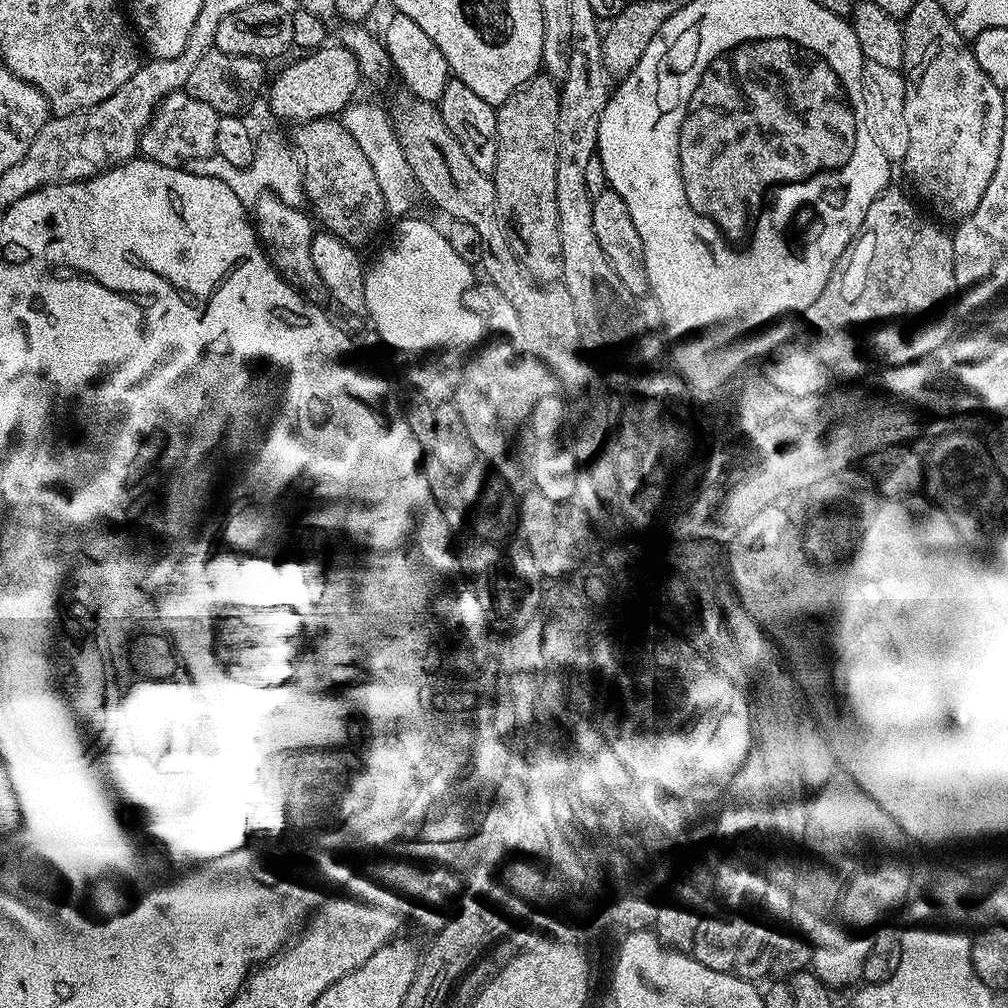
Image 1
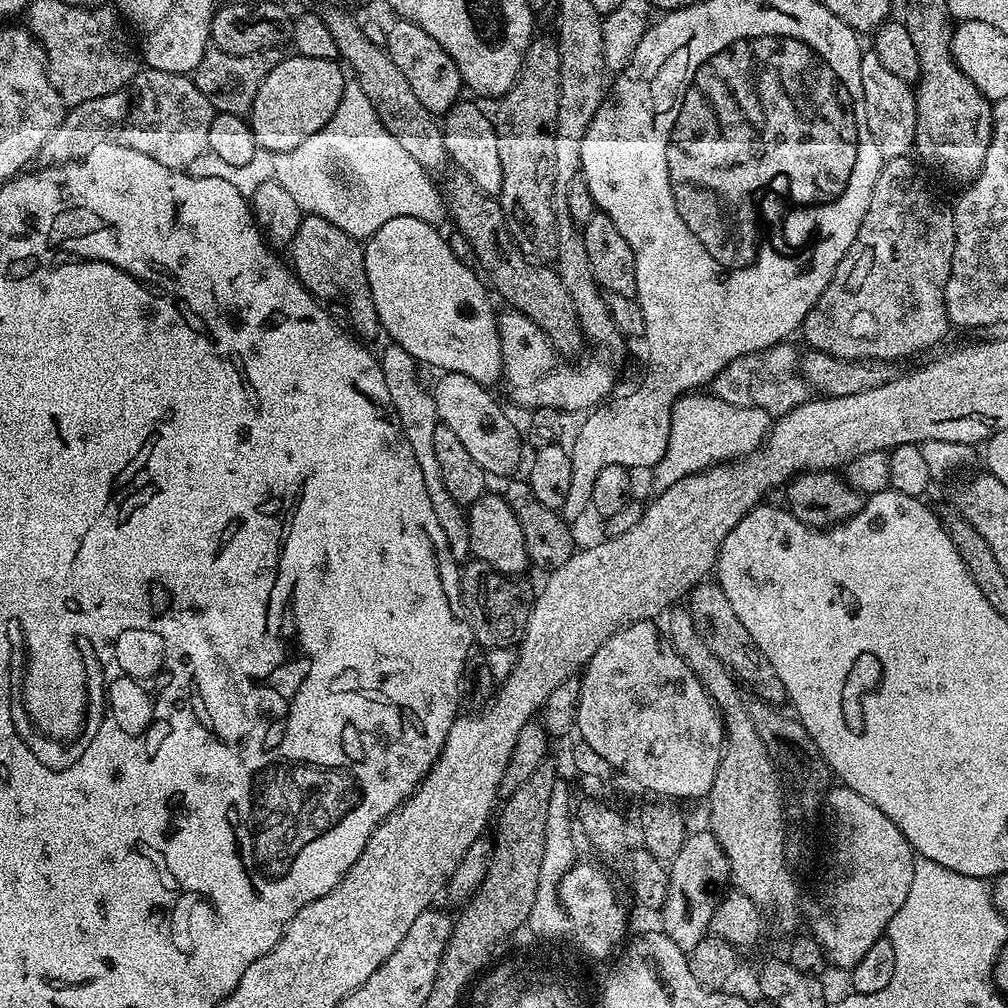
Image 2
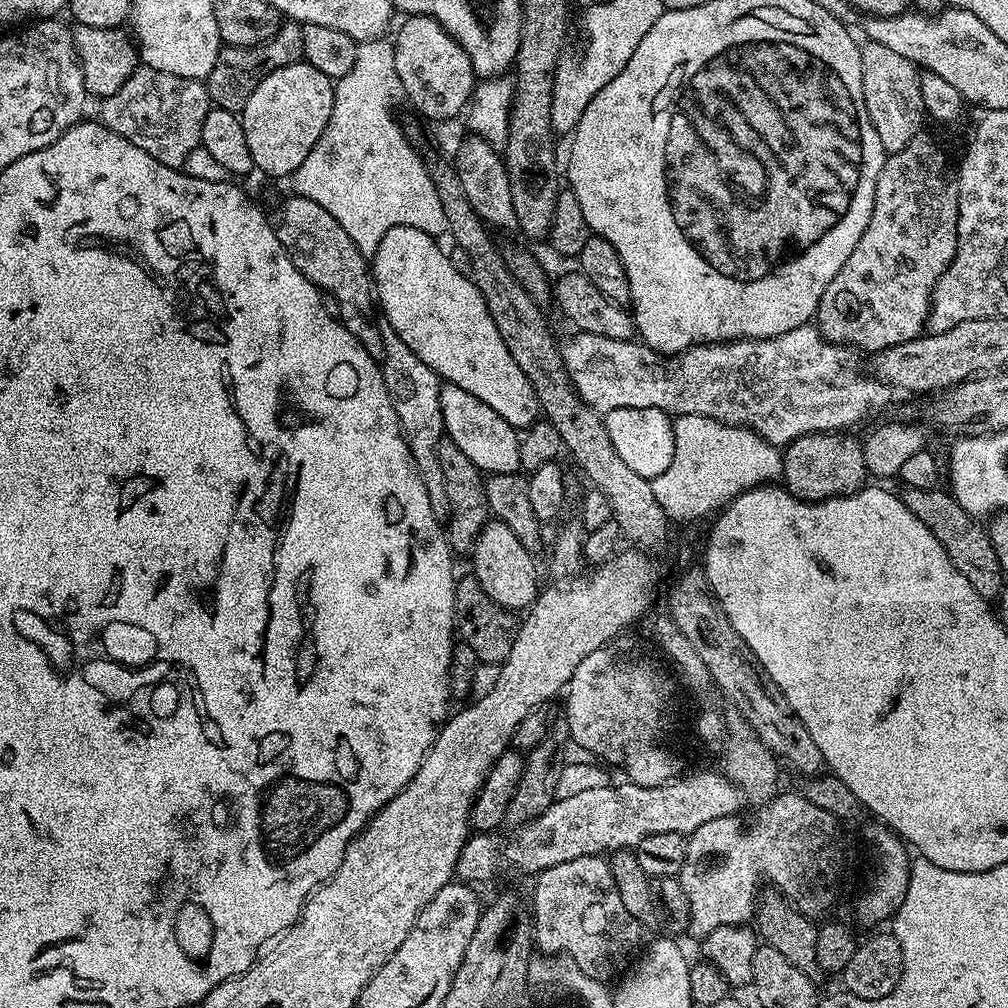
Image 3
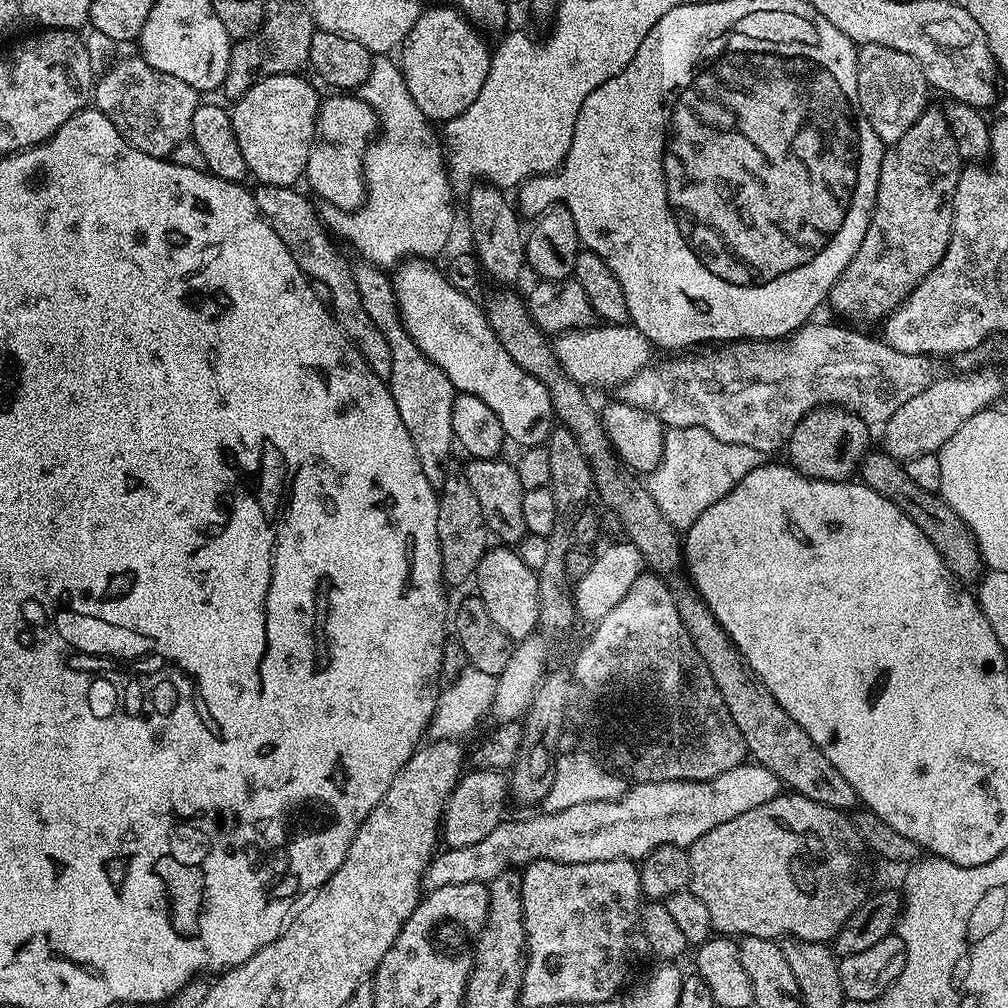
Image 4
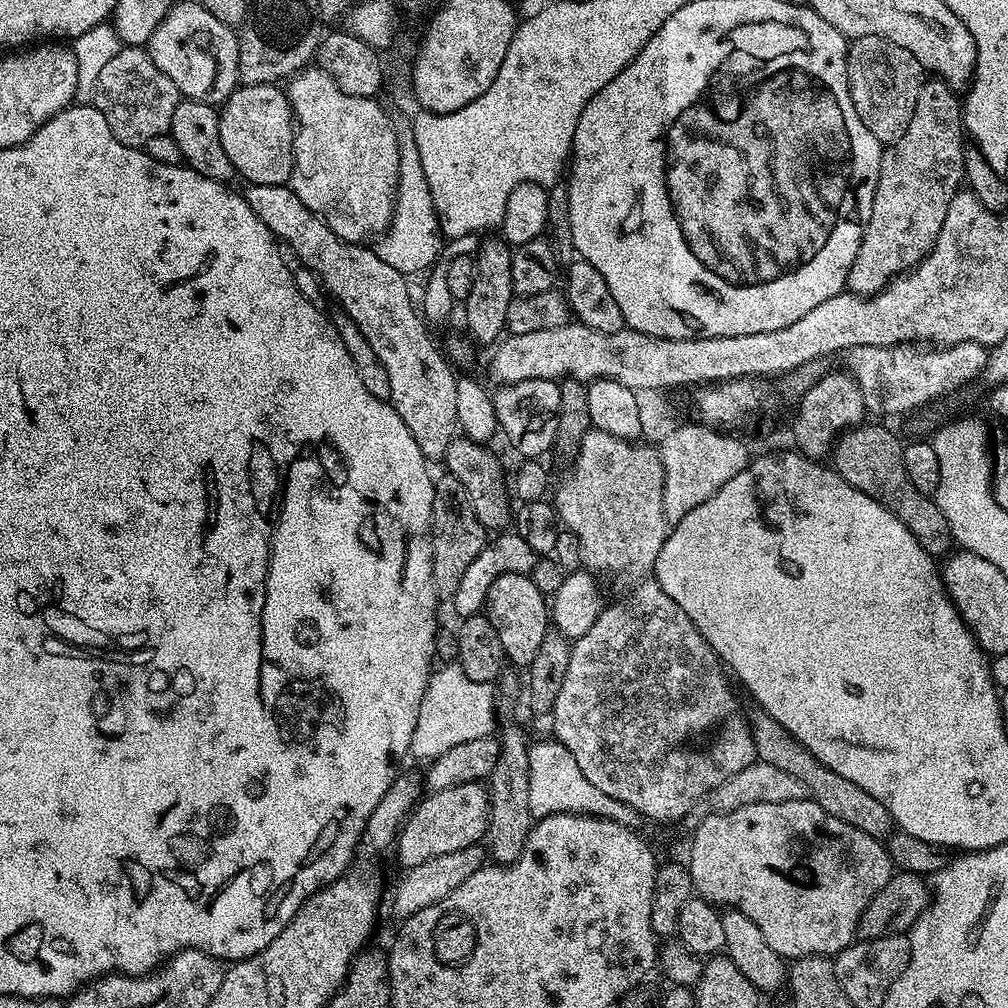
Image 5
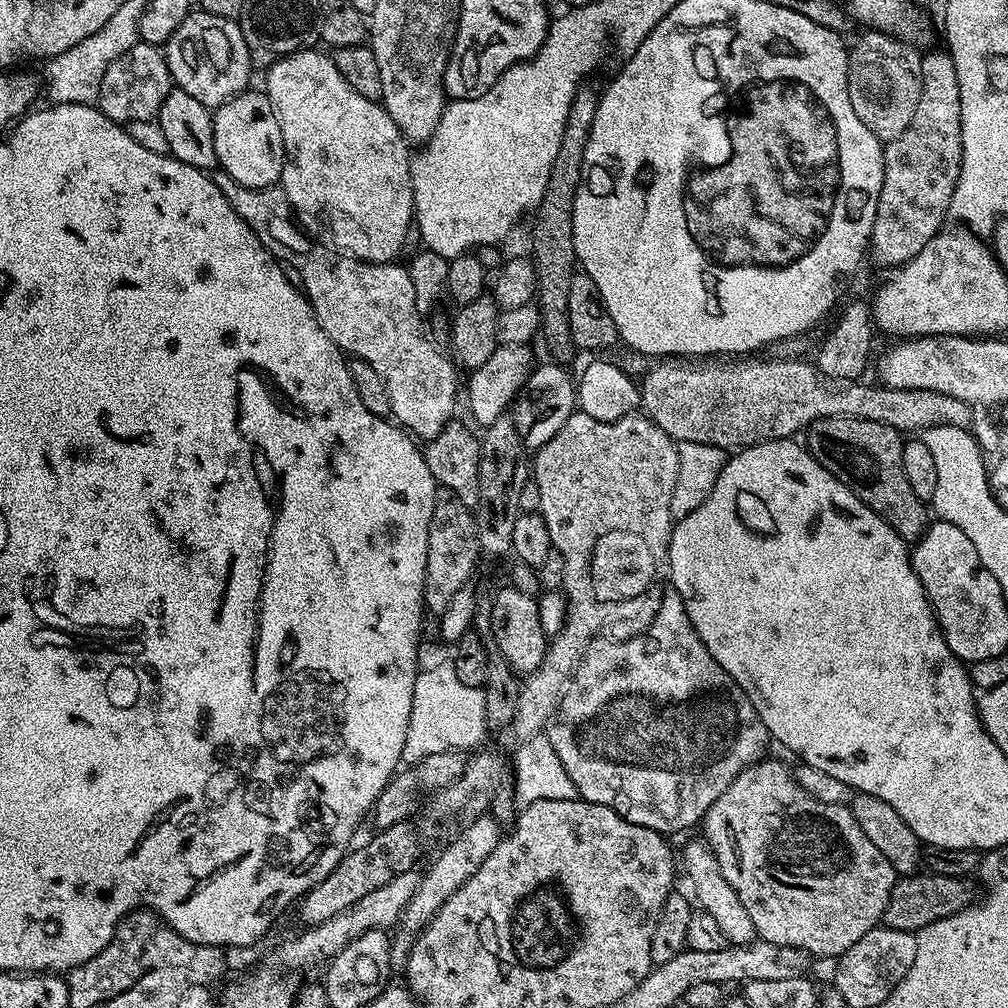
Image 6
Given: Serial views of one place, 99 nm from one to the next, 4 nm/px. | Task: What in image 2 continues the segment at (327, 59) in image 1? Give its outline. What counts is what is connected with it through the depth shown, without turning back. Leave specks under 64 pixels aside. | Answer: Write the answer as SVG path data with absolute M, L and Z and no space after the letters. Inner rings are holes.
M291 55L281 58L274 70L266 74L262 86L258 86L258 98L254 98L250 113L252 133L257 149L265 152L294 150L310 134L318 134L330 122L334 110L338 110L338 102L342 102L345 69L335 59Z

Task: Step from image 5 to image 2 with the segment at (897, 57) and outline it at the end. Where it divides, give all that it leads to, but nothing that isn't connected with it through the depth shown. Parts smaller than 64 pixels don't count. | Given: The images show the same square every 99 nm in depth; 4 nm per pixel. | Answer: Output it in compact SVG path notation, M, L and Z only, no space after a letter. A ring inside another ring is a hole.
M872 50L865 51L860 61L862 94L866 102L866 126L870 130L870 138L874 138L885 160L909 155L916 143L916 94L913 85L890 74L890 70L882 66L878 54Z

